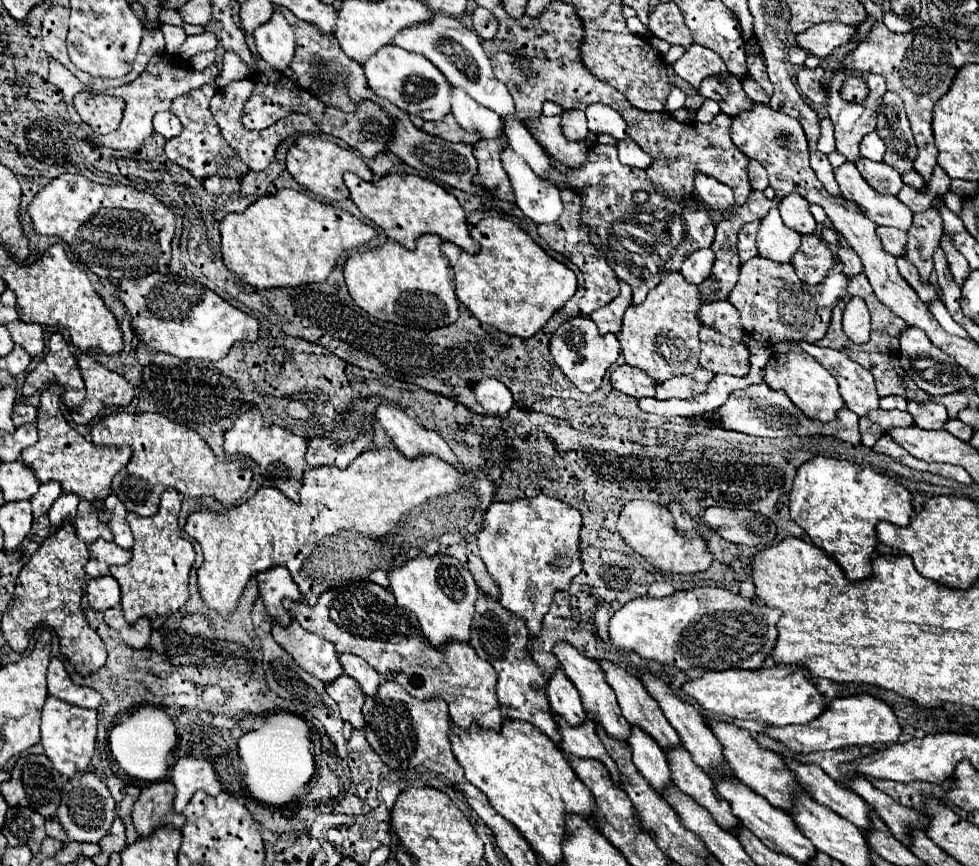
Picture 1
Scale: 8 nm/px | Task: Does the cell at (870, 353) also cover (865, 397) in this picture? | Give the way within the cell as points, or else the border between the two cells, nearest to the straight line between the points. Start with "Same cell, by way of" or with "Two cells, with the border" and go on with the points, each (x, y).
Two cells, with the border (817, 345), (823, 348), (837, 348), (837, 350), (845, 353), (852, 361), (859, 363), (864, 369), (870, 371), (871, 376), (874, 378), (879, 398)

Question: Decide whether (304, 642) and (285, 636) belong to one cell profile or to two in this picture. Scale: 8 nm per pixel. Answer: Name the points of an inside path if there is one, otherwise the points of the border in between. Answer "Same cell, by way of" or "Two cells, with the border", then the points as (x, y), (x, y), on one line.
Same cell, by way of (295, 643)

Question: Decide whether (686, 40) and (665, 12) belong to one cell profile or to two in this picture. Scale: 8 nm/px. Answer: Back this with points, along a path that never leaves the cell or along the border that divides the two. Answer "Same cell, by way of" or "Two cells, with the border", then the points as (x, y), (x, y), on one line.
Same cell, by way of (679, 21)

